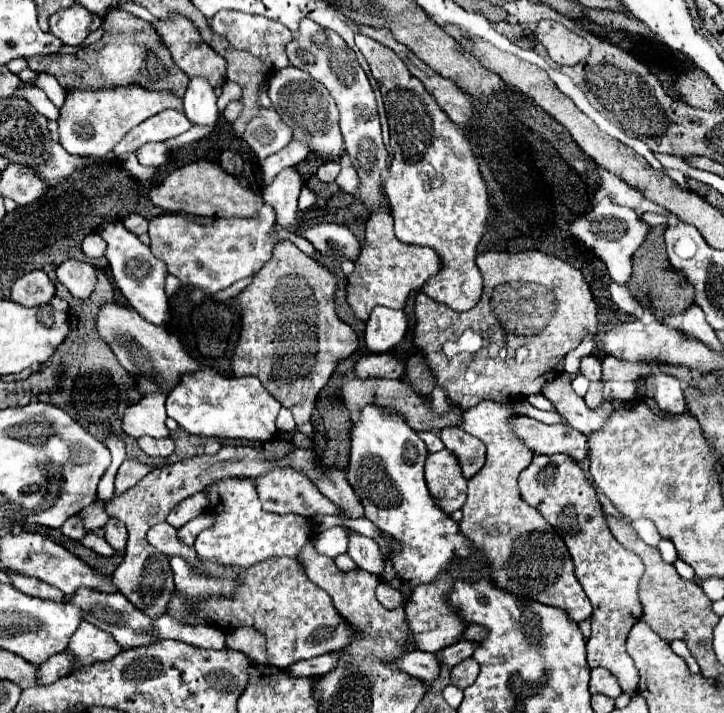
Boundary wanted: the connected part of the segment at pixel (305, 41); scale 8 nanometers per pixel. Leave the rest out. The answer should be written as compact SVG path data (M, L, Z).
M304 18L300 22L300 34L292 42L288 42L286 54L288 54L292 66L308 72L314 80L324 84L338 104L340 130L344 136L346 152L348 152L348 156L360 176L360 182L362 182L360 192L358 192L358 200L368 208L368 212L386 208L388 200L382 194L382 176L380 174L386 168L388 152L382 142L376 98L374 98L372 86L368 82L368 76L364 74L362 66L358 64L354 50L336 32L316 26L314 20Z

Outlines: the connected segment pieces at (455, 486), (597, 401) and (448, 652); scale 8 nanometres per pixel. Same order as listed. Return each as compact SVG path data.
M440 450L426 460L426 484L438 506L452 514L466 502L466 478L462 476L458 458L450 450Z
M590 384L590 390L588 390L588 394L584 396L584 402L586 402L586 406L588 408L600 408L606 400L600 396L600 384Z
M458 640L456 644L444 648L438 652L438 660L440 664L446 666L456 666L458 662L462 662L464 658L472 656L472 650L476 648L476 642L468 642L468 640Z

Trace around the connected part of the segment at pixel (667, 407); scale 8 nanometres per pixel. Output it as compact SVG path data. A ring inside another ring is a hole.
M654 376L654 402L666 416L678 416L686 410L686 400L680 390L680 382L674 376Z

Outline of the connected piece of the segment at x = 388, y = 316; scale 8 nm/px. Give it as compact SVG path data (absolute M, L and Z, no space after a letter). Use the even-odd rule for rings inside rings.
M376 306L366 322L364 342L372 354L384 354L406 336L406 314L402 310Z

